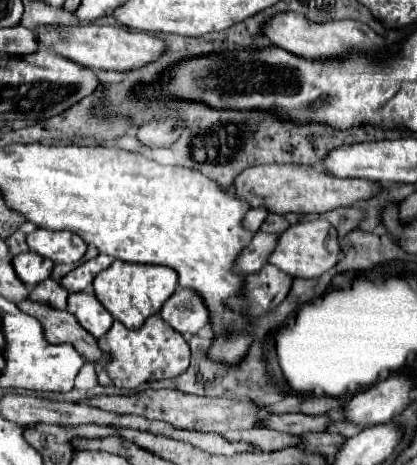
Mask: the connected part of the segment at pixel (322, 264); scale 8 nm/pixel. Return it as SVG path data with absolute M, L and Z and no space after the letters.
M316 219L316 221L308 221L308 223L298 223L294 227L288 227L284 233L280 233L278 247L274 249L274 253L268 259L268 263L276 265L284 273L288 273L292 277L304 277L304 279L318 279L318 277L322 277L338 261L340 261L338 233L324 219Z

